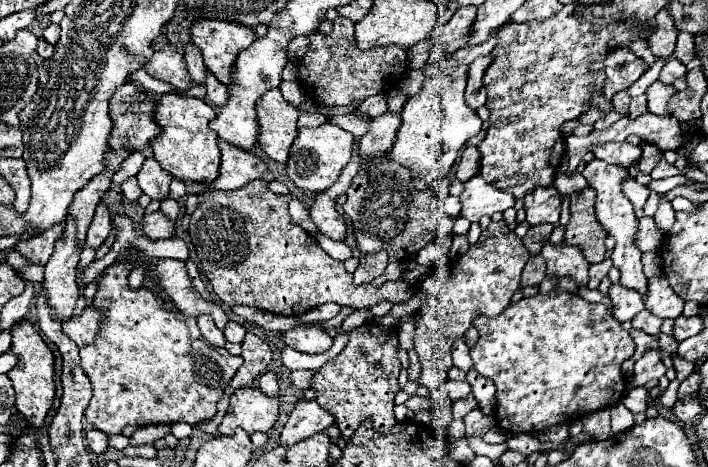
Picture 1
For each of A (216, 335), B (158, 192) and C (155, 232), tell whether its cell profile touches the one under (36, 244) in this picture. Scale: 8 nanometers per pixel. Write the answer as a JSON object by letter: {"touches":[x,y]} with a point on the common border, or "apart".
{"A":"apart","B":"apart","C":"apart"}

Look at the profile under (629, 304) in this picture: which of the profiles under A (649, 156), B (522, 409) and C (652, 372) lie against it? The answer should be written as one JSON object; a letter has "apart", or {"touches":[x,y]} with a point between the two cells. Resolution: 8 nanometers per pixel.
{"A":"apart","B":{"touches":[614,317]},"C":"apart"}

